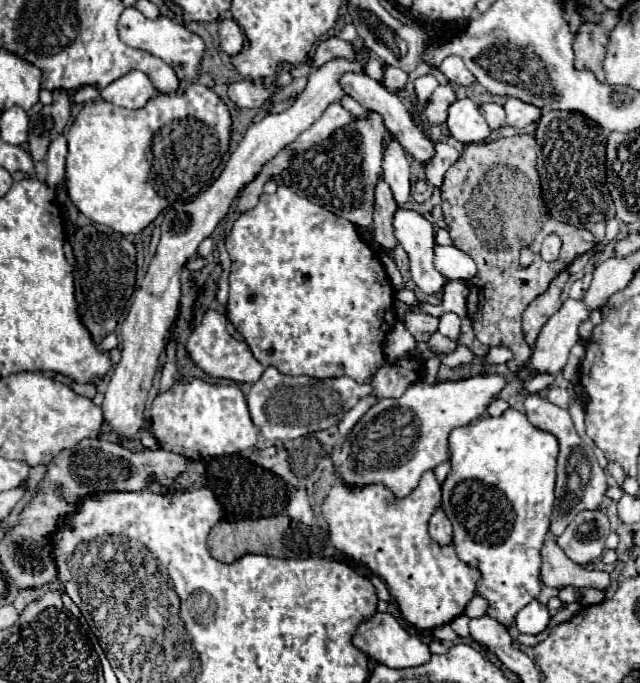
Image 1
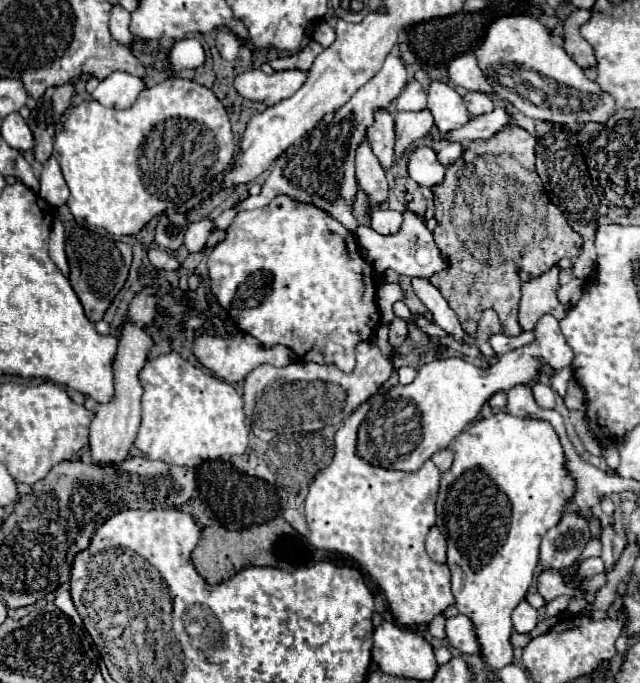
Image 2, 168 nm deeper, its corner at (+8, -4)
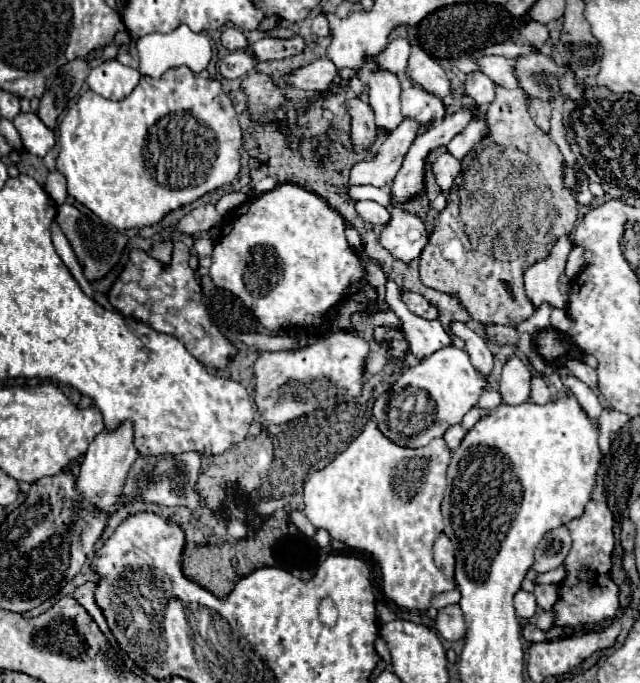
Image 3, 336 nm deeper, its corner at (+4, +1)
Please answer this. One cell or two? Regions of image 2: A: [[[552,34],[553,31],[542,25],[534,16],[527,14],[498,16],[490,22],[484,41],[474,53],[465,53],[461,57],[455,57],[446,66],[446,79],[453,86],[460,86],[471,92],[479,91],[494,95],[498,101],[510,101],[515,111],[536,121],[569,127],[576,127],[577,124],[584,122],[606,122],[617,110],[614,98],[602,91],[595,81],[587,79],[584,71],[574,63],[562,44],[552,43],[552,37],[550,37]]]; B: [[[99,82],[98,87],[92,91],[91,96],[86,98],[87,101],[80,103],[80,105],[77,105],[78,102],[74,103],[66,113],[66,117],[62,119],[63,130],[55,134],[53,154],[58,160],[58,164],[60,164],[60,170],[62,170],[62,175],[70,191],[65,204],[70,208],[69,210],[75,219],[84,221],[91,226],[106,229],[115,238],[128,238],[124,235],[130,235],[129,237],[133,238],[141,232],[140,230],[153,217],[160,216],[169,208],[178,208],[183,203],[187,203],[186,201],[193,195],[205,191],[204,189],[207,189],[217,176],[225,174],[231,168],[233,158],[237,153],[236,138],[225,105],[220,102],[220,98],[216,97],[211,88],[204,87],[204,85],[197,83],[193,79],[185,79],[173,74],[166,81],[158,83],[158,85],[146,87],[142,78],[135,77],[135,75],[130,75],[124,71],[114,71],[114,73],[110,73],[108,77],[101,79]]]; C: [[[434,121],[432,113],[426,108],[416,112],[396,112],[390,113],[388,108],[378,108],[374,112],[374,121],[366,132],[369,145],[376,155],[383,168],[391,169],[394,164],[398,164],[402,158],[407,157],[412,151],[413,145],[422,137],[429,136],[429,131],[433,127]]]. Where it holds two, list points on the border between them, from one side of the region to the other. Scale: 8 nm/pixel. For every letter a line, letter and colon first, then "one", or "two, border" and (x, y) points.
A: two, border (474, 53), (477, 58), (477, 64), (485, 75), (487, 82), (493, 88), (495, 95)
B: two, border (146, 87), (137, 95), (133, 103), (126, 108), (106, 107), (97, 100), (88, 98)
C: two, border (394, 114), (393, 161), (395, 163)

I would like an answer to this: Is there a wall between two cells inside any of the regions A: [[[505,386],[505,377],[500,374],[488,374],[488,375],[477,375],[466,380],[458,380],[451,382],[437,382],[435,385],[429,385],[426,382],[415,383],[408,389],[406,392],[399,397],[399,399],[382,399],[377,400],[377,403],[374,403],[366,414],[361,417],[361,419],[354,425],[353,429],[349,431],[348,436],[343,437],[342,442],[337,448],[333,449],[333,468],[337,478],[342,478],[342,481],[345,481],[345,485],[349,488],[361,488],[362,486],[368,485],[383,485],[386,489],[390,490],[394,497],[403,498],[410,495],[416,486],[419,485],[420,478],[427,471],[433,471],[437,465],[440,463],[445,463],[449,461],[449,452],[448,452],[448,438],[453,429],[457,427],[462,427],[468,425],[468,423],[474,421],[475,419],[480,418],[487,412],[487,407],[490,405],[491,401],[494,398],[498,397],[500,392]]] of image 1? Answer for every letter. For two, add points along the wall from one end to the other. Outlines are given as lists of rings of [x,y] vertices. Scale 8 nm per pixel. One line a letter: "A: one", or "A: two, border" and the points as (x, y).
A: one

